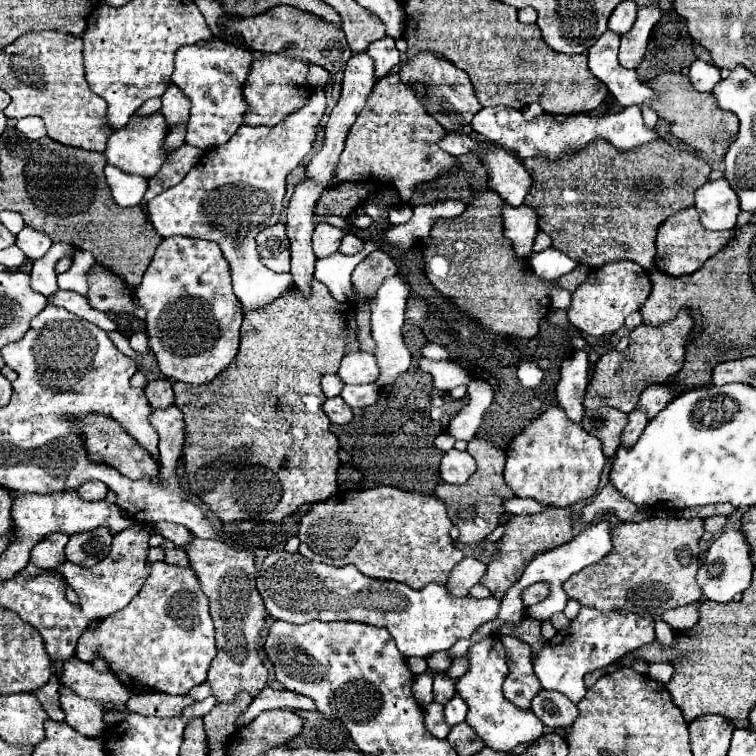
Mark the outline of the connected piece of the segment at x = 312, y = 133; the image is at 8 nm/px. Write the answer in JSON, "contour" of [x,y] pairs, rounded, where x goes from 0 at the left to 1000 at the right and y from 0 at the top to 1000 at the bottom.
{"contour":[[[419,116],[403,135],[401,143],[385,148],[377,159],[372,159],[366,167],[329,167],[321,164],[303,188],[295,193],[287,193],[276,201],[271,201],[263,214],[250,225],[250,230],[229,249],[216,251],[202,265],[194,267],[194,286],[202,302],[213,315],[226,312],[258,312],[258,315],[274,315],[290,323],[292,333],[298,336],[300,347],[306,349],[308,360],[308,386],[319,397],[321,410],[345,407],[348,402],[364,397],[369,386],[377,386],[388,381],[388,370],[382,362],[366,362],[351,354],[343,347],[340,328],[337,328],[337,312],[348,302],[364,296],[372,283],[374,262],[377,262],[377,235],[401,217],[401,209],[411,201],[417,183],[427,167],[427,151],[433,143],[430,119]]]}

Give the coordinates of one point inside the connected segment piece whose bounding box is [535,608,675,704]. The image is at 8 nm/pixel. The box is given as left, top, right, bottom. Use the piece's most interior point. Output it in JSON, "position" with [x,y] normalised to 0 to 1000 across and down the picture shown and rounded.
{"position":[786,847]}

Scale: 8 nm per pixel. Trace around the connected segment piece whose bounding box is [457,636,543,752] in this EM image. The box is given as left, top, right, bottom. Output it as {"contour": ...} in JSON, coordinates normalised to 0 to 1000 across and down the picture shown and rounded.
{"contour":[[[644,841],[634,852],[626,852],[620,857],[620,889],[604,899],[604,918],[618,929],[620,942],[618,942],[618,955],[623,963],[636,974],[636,979],[644,987],[657,987],[665,995],[681,992],[687,984],[702,984],[713,974],[718,974],[718,960],[716,952],[700,942],[700,939],[687,939],[681,931],[673,926],[665,926],[665,913],[663,905],[671,894],[671,878],[668,878],[668,857],[657,841]]]}

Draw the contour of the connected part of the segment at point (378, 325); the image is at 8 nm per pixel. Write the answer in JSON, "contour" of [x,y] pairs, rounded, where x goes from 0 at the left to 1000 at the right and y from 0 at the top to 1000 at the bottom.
{"contour":[[[520,381],[509,394],[499,397],[499,423],[493,429],[493,450],[499,455],[499,479],[504,497],[501,511],[520,508],[528,495],[533,495],[544,481],[544,468],[533,452],[533,413],[541,394],[541,381]]]}

